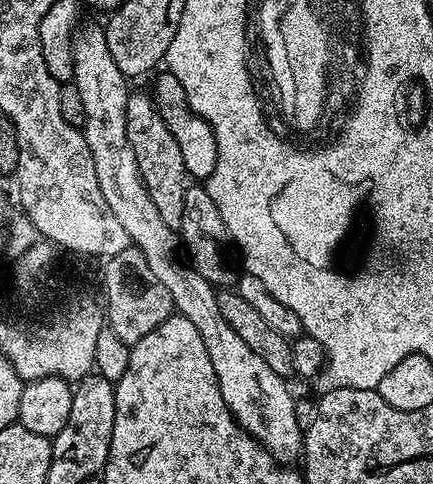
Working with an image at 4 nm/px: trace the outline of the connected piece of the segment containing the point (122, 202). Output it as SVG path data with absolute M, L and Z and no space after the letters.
M100 23L93 24L85 33L78 35L73 41L73 85L79 90L79 98L83 98L81 114L83 117L83 131L87 146L91 148L91 158L95 160L95 178L99 178L99 190L103 190L103 198L107 198L107 206L123 230L127 230L129 243L141 251L143 258L147 258L147 266L167 286L167 294L171 294L174 309L187 318L187 322L195 325L199 330L199 338L203 338L203 346L207 346L207 358L211 358L211 366L215 366L215 378L219 382L219 390L223 394L223 402L231 410L245 431L254 436L276 459L285 466L292 465L292 460L300 461L303 456L305 433L303 424L297 421L297 404L289 393L286 377L275 374L239 334L231 328L231 322L223 318L223 310L219 310L218 289L212 288L210 277L199 274L193 265L183 259L183 245L178 229L167 226L155 202L151 202L151 194L147 194L147 186L141 181L139 162L135 162L135 150L131 142L127 142L127 98L131 91L130 81L121 73L119 66L115 66L111 58L111 50L107 50L107 38L104 27Z

